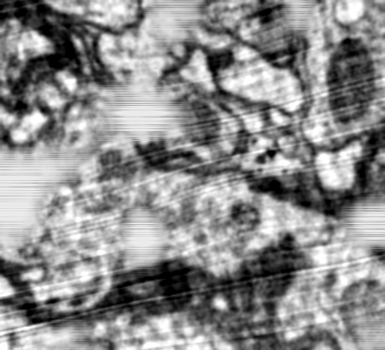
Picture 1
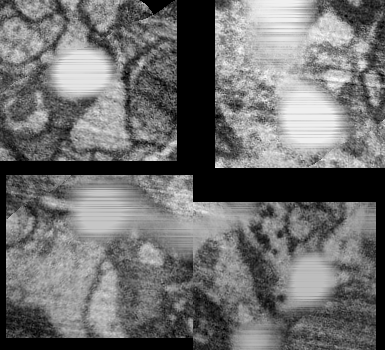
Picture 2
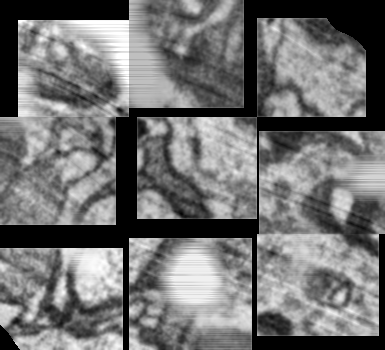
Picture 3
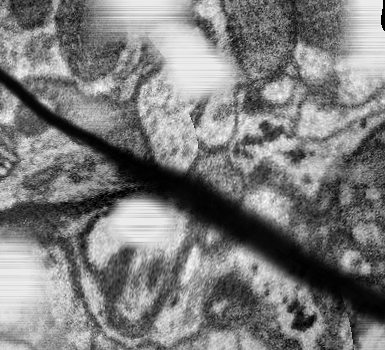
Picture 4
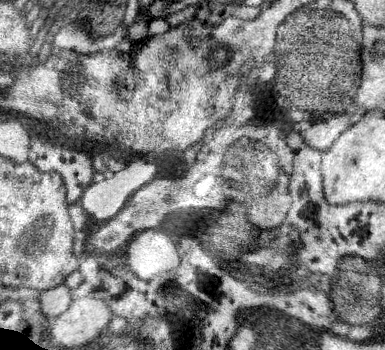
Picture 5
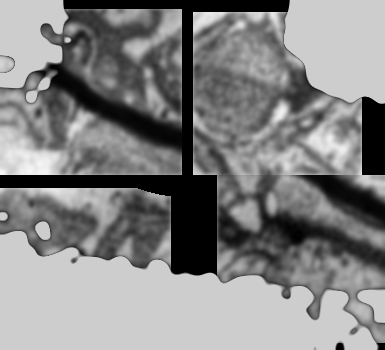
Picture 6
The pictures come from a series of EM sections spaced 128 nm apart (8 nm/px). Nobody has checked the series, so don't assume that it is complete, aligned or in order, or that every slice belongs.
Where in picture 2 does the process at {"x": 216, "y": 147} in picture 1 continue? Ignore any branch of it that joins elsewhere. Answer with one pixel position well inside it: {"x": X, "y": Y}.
{"x": 29, "y": 115}

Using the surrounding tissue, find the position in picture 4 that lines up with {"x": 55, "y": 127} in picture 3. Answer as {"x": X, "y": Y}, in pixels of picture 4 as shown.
{"x": 298, "y": 97}

